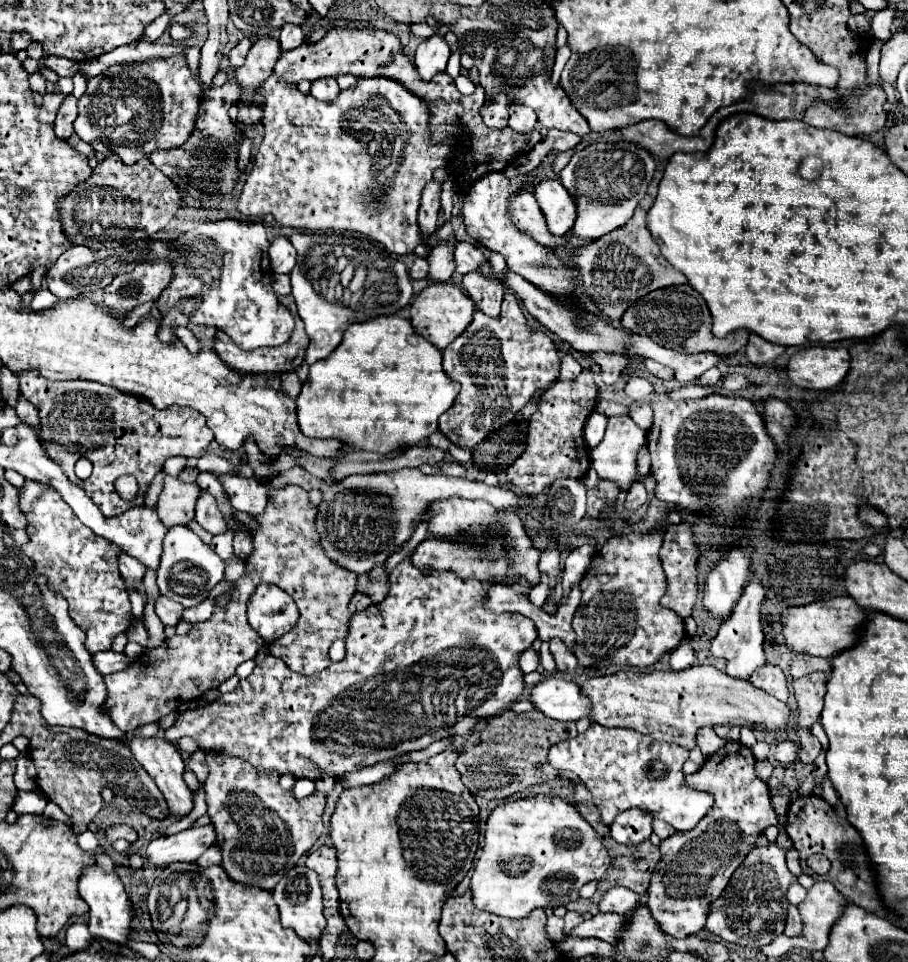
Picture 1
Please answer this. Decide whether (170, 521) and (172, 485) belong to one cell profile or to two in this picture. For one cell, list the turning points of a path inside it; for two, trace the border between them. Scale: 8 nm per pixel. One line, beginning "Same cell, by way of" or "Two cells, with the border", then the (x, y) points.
Same cell, by way of (170, 513)

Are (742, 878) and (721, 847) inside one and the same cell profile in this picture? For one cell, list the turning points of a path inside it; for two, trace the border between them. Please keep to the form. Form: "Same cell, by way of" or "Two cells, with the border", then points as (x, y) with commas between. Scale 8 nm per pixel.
Two cells, with the border (704, 927), (707, 915), (709, 914), (709, 907), (715, 899), (721, 896), (725, 887), (729, 884), (729, 879), (743, 864), (749, 851), (756, 847)

